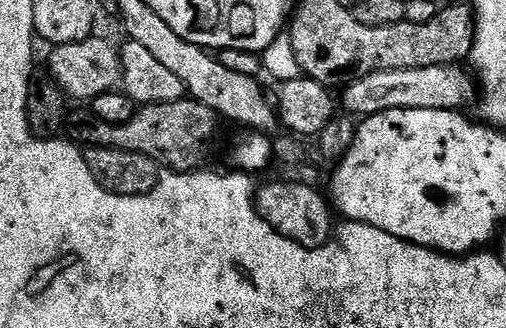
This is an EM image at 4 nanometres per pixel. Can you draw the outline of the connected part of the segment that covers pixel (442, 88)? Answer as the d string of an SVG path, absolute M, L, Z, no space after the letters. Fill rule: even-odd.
M462 65L409 68L408 70L382 70L358 78L342 91L341 106L348 115L370 116L386 110L429 108L430 110L459 110L471 98L473 78L463 71ZM347 90L347 91L346 91Z

